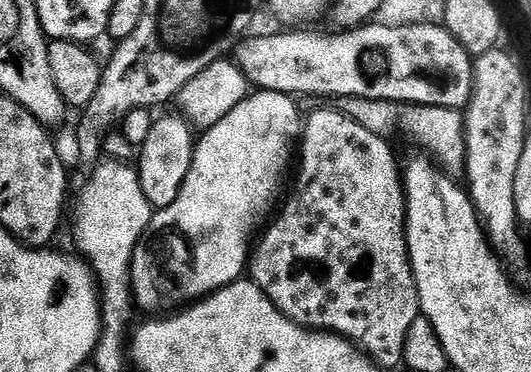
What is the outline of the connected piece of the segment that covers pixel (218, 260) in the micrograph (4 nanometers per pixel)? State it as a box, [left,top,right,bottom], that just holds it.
[129,90,303,314]

